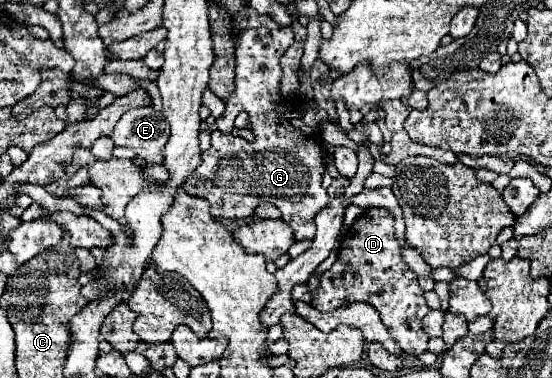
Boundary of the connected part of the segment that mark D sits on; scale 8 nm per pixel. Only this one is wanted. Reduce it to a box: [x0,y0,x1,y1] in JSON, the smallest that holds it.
[311,208,429,356]

